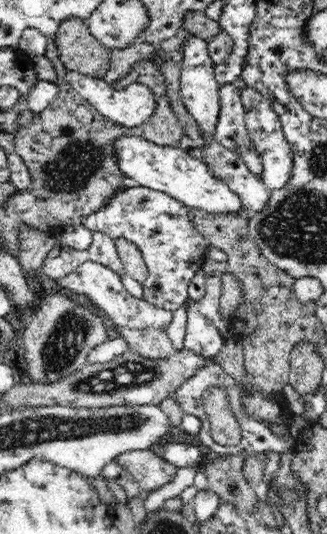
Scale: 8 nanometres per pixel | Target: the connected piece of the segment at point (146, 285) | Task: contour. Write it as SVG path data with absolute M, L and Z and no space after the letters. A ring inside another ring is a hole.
M138 186L118 192L100 211L84 217L82 224L92 233L101 232L135 244L147 266L147 278L142 282L144 300L152 307L174 311L189 298L190 281L207 255L208 243L195 230L189 212L164 192Z

